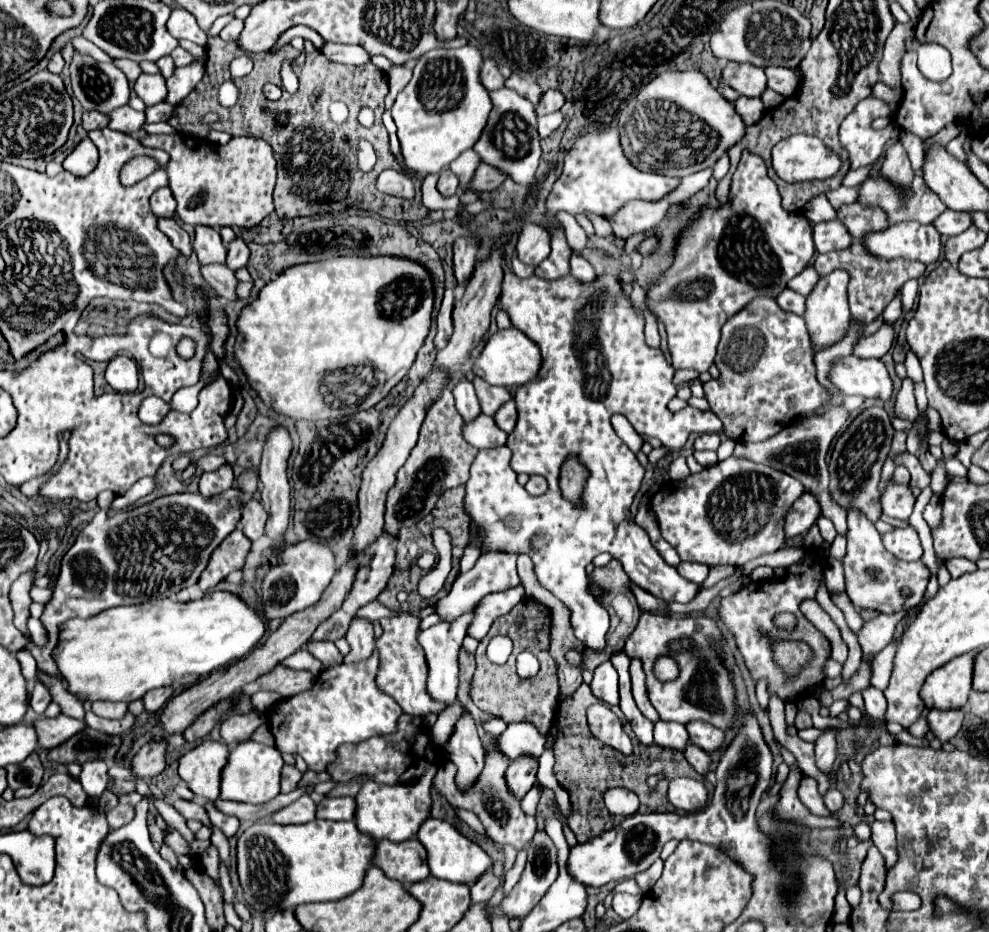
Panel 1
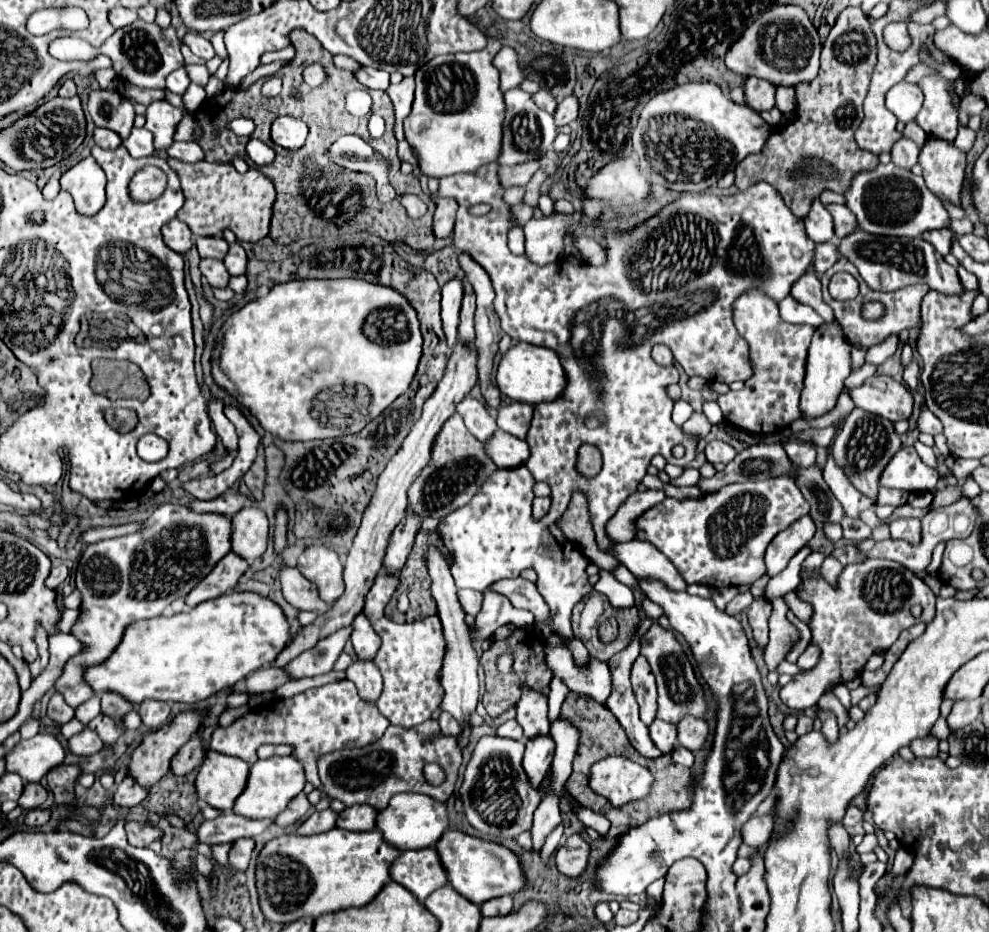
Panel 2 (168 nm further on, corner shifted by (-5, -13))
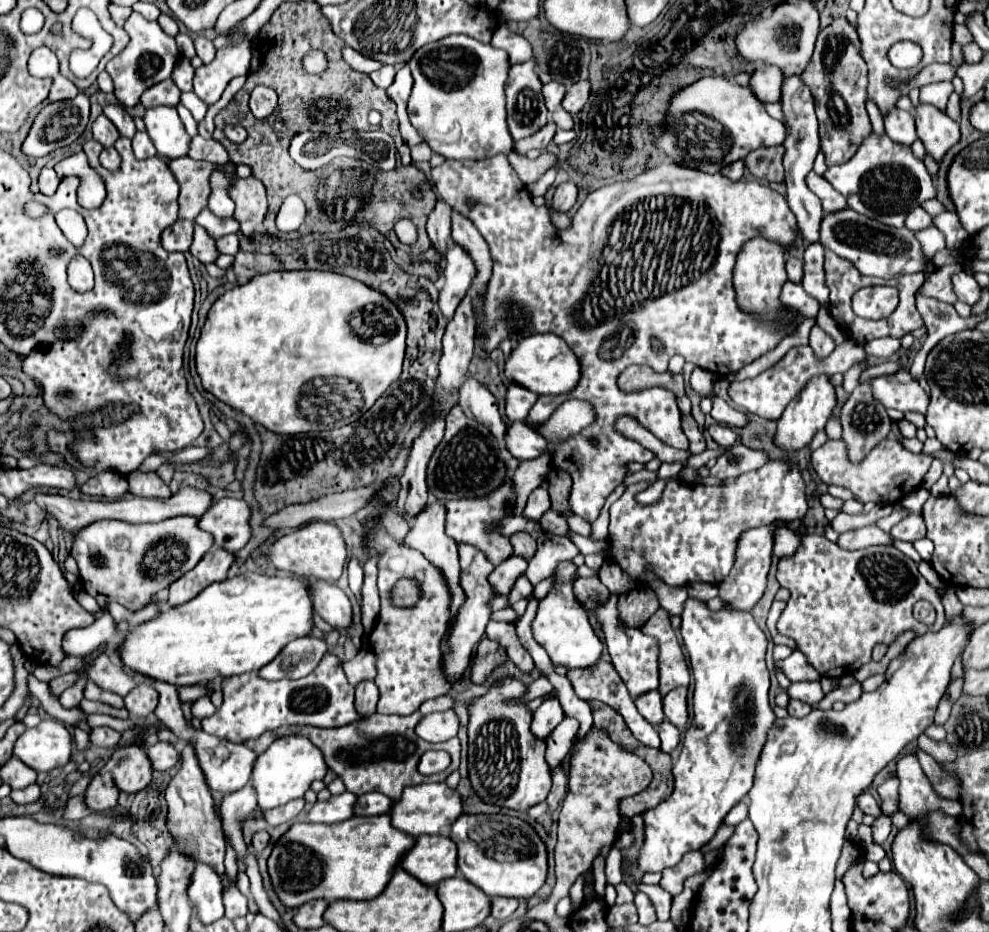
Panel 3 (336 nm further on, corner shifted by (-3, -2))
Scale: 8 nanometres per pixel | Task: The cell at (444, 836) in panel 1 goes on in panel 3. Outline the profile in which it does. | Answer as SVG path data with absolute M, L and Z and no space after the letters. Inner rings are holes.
M461 814L449 838L457 844L457 868L487 896L531 898L547 878L547 850L537 832L509 814Z

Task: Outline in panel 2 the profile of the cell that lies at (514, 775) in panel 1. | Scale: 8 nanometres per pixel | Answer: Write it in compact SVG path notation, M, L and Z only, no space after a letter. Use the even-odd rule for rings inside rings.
M551 733L537 735L527 741L523 767L525 767L525 773L533 787L539 787L541 779L545 777L545 773L553 761L553 753L555 753L555 741L553 741Z

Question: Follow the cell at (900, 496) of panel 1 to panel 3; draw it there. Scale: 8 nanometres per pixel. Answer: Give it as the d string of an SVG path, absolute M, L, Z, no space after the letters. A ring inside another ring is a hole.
M909 514L907 518L903 518L899 524L895 524L891 528L891 536L897 540L905 540L905 542L915 542L919 538L925 536L925 522L921 514Z

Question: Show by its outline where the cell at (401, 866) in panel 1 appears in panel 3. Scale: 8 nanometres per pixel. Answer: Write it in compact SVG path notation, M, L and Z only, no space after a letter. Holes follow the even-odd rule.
M419 836L415 840L415 846L403 856L403 862L399 866L425 886L437 886L441 880L457 874L457 846L445 836Z

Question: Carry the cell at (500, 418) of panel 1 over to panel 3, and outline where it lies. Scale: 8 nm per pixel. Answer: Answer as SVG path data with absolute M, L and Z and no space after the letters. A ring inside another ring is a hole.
M511 384L507 388L505 396L505 414L511 422L523 422L535 404L537 394L531 394L531 390L523 390L523 386Z

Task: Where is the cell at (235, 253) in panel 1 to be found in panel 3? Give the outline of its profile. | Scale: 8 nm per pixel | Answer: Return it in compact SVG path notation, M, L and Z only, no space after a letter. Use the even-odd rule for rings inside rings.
M227 234L227 236L219 238L219 240L217 240L217 250L219 250L221 254L231 254L231 256L235 256L235 254L239 252L239 238L237 238L237 234Z

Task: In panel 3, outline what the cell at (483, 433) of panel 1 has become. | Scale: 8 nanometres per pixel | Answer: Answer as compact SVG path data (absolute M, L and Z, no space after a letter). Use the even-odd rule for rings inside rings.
M513 422L505 434L505 448L517 460L531 460L547 450L547 440L525 422Z

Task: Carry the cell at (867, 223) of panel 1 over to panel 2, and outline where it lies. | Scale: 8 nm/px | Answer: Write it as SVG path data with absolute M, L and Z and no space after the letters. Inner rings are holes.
M825 205L825 209L831 213L833 217L833 225L835 225L835 237L845 237L849 233L853 233L853 229L857 229L857 221L853 217L853 213L845 207L845 205Z

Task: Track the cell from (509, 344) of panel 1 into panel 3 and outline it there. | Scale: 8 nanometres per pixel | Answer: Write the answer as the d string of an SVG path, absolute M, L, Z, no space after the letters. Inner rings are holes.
M535 334L521 338L505 362L505 378L535 394L565 394L579 382L579 362L571 348L555 334Z

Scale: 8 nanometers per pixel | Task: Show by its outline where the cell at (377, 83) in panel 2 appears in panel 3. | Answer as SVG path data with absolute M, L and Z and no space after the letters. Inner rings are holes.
M381 66L381 70L375 70L369 74L371 80L379 86L379 88L387 88L393 82L395 76L395 68L393 66Z

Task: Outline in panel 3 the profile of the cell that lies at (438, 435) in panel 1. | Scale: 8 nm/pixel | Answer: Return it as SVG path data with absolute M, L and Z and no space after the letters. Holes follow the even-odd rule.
M455 404L447 418L445 418L445 436L441 444L435 448L429 466L427 466L427 488L437 500L451 500L451 498L479 498L491 494L497 486L503 484L505 478L505 464L501 460L501 450L491 432L467 418L459 406ZM451 476L453 476L453 494L451 494Z

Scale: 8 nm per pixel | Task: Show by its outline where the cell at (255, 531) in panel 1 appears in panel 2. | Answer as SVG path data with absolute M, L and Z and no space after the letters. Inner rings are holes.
M253 505L243 507L237 515L231 517L231 527L233 527L231 531L233 553L237 553L247 561L253 561L265 553L269 521L261 509Z

